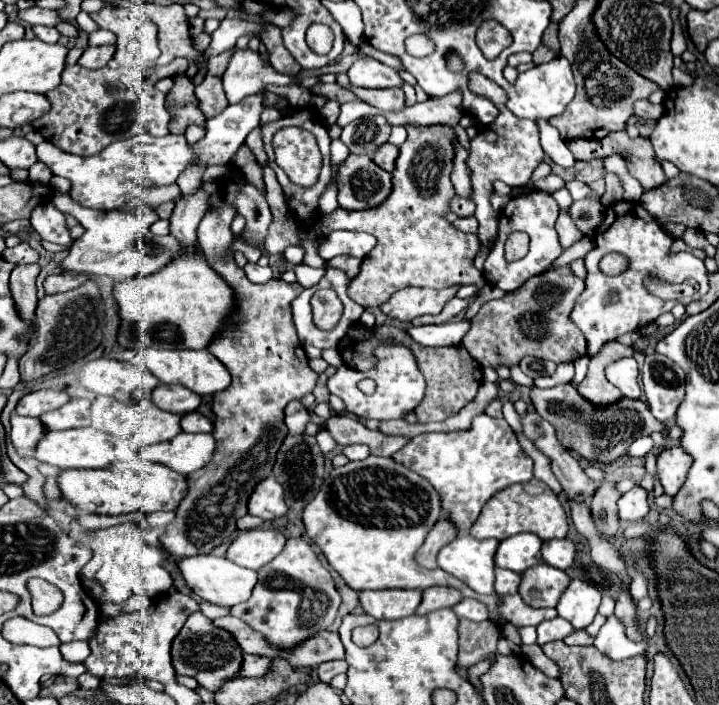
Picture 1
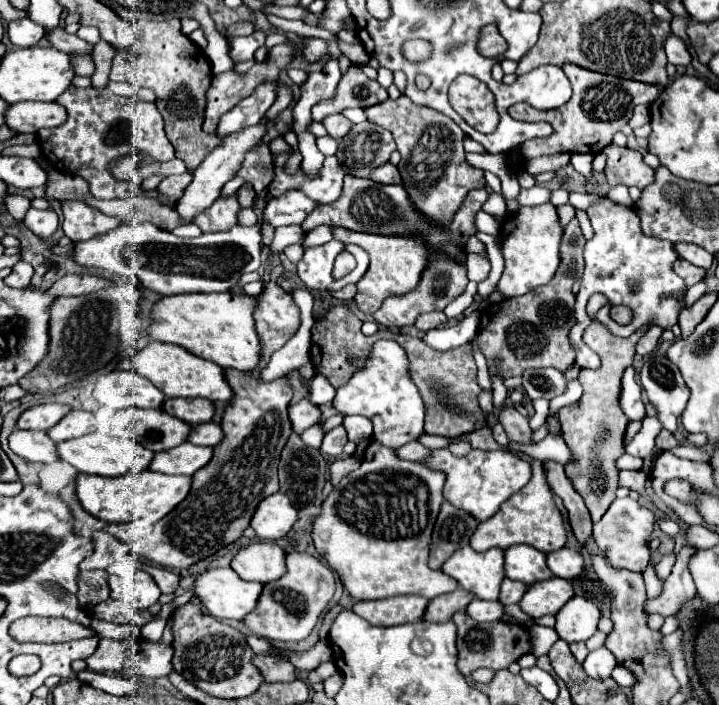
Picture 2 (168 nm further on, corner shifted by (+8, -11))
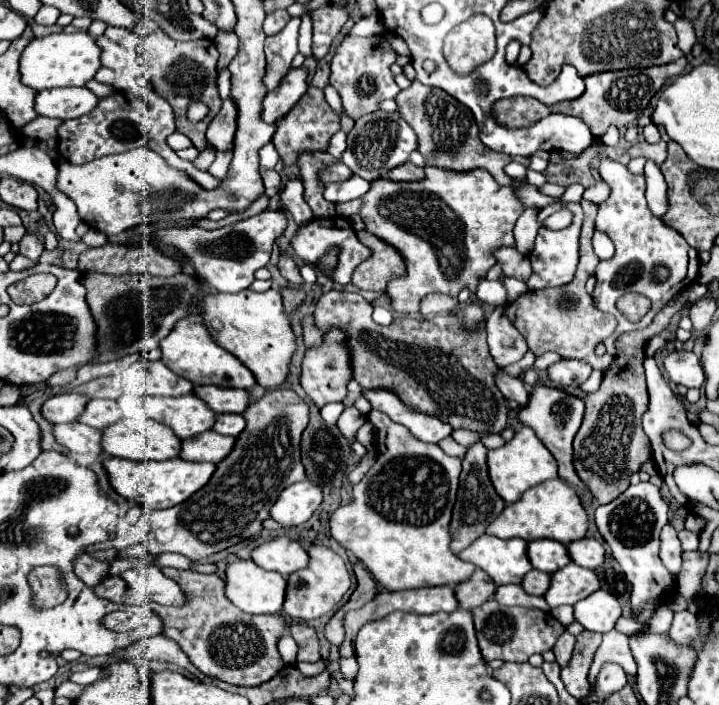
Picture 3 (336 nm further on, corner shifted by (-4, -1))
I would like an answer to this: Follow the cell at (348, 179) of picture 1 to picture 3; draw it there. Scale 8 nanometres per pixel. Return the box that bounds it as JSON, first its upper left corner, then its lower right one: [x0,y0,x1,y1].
[336,167,524,315]

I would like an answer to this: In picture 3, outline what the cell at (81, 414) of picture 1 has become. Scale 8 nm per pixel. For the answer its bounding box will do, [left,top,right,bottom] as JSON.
[78,399,120,429]

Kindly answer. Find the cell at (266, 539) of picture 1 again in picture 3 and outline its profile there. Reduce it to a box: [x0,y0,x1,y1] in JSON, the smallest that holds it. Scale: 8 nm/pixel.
[252,535,308,577]

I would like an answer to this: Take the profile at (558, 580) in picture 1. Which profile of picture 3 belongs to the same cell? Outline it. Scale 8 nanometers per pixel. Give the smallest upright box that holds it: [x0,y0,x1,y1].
[544,563,600,609]

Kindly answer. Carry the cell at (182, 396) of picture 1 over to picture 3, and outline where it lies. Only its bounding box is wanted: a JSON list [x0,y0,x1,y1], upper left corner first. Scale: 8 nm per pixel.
[194,385,250,415]

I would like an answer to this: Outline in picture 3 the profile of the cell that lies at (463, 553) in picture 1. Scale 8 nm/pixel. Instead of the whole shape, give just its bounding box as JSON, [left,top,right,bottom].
[458,535,532,585]

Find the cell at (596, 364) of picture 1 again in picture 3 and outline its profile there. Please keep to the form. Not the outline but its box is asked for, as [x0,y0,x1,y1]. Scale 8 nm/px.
[574,289,690,505]

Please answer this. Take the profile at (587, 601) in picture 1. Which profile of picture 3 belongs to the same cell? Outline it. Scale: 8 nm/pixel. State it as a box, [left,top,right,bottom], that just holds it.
[574,589,620,633]

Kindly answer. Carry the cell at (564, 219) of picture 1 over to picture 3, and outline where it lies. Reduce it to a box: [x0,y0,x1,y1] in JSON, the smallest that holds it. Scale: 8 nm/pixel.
[584,181,610,203]

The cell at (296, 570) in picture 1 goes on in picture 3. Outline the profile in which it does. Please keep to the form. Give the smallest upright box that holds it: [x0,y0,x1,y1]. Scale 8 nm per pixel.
[282,543,350,623]

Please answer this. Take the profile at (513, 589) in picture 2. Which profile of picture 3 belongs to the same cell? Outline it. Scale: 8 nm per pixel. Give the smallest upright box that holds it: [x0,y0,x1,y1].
[520,569,550,595]

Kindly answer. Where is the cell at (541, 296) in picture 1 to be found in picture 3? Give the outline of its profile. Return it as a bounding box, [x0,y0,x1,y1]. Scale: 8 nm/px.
[506,201,616,371]

